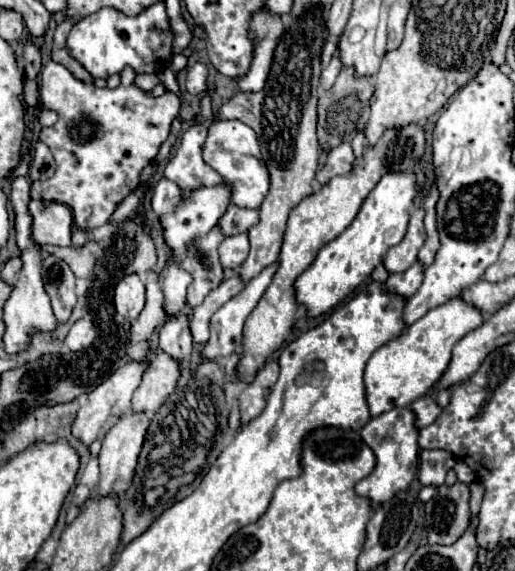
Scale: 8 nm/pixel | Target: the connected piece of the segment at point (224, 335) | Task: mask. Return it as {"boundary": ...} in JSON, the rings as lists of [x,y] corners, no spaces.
{"boundary":[[[279,261],[265,267],[257,277],[253,277],[245,285],[245,289],[239,295],[229,299],[229,303],[225,303],[211,317],[211,337],[203,349],[205,359],[215,359],[219,355],[231,355],[233,351],[237,351],[237,347],[241,347],[245,321],[249,313],[257,307],[269,283],[273,281],[277,267],[279,267]]]}

